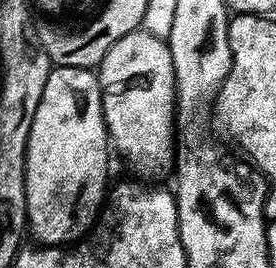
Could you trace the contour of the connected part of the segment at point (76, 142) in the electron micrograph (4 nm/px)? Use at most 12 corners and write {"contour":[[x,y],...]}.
{"contour":[[53,66],[29,127],[27,230],[71,245],[106,203],[100,81]]}

